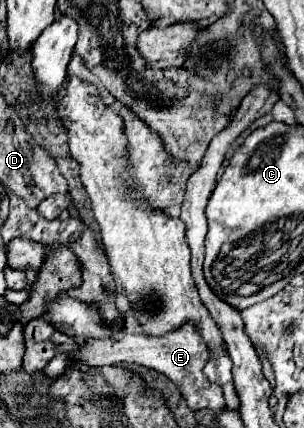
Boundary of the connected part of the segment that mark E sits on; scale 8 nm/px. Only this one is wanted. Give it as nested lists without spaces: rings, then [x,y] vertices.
[[[187,324],[187,328],[179,328],[179,332],[171,332],[163,338],[143,336],[143,334],[121,334],[117,340],[81,340],[83,344],[83,360],[87,360],[91,366],[103,366],[103,364],[121,364],[121,362],[135,362],[143,364],[147,368],[153,368],[165,376],[169,376],[179,388],[183,398],[187,400],[191,410],[221,410],[225,406],[221,386],[211,384],[203,376],[203,364],[207,362],[207,348],[203,340],[199,340],[199,334],[195,332],[195,324]]]

